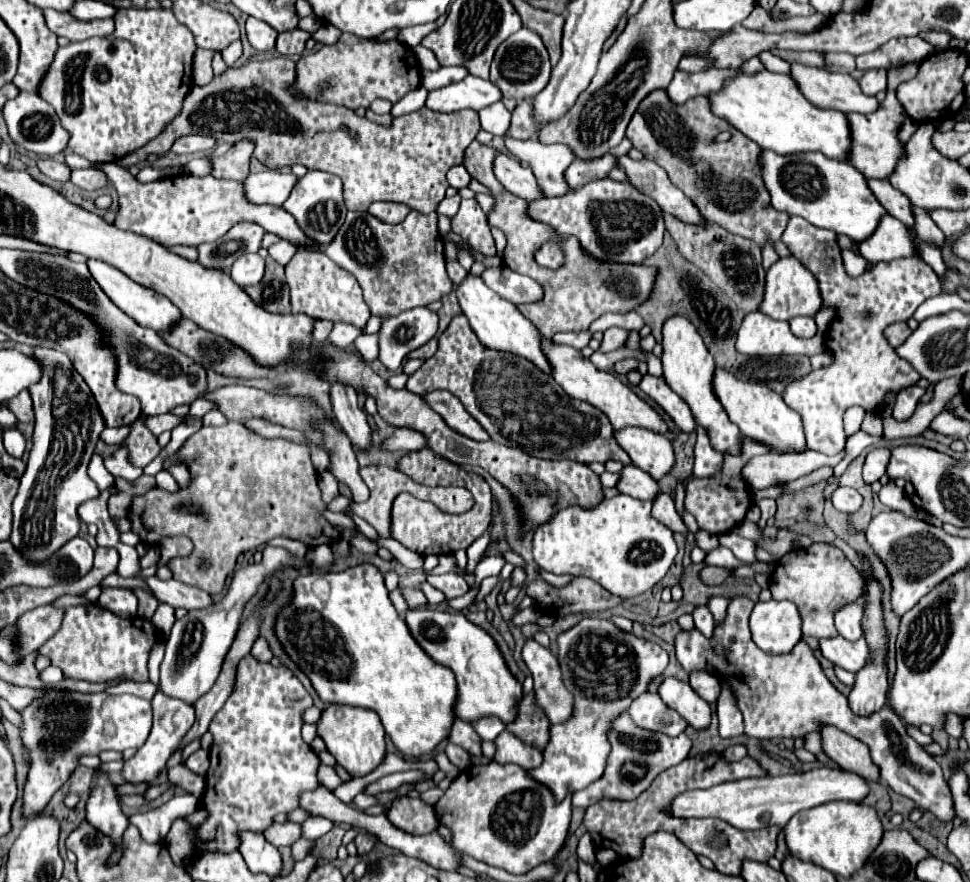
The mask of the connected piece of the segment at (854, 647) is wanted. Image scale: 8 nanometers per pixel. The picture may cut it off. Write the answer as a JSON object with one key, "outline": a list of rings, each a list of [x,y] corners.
{"outline":[[[835,637],[835,639],[821,639],[819,643],[825,659],[851,673],[861,671],[861,667],[865,667],[871,659],[871,649],[867,647],[865,639],[851,643],[843,637]]]}

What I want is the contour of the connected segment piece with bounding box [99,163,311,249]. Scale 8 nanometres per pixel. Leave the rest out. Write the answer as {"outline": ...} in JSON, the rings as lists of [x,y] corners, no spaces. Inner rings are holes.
{"outline":[[[105,163],[99,169],[107,175],[119,193],[119,213],[115,225],[125,231],[151,237],[167,249],[173,245],[197,247],[201,243],[213,243],[241,221],[259,223],[265,231],[297,245],[311,243],[311,239],[295,223],[293,215],[289,215],[283,207],[249,203],[249,199],[245,199],[245,187],[239,181],[223,181],[211,175],[193,177],[183,173],[153,183],[137,183],[135,177],[117,163]]]}

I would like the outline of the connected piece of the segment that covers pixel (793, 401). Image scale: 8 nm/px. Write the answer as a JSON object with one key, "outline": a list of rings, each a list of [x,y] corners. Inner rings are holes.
{"outline":[[[791,217],[791,219],[789,219],[787,229],[785,229],[785,233],[783,233],[783,243],[789,247],[789,251],[795,255],[795,259],[801,259],[801,263],[805,263],[805,267],[807,267],[809,271],[813,271],[813,277],[815,277],[817,283],[819,283],[819,291],[821,291],[821,299],[823,299],[823,305],[821,305],[821,307],[833,307],[833,309],[835,309],[835,319],[831,321],[831,325],[829,325],[829,329],[827,329],[827,333],[825,333],[825,347],[827,347],[827,351],[833,355],[833,363],[827,365],[827,367],[823,367],[823,369],[813,369],[811,373],[807,373],[807,375],[803,375],[803,377],[791,381],[791,383],[785,387],[785,391],[783,391],[783,399],[785,399],[785,403],[787,403],[793,411],[797,411],[797,413],[801,415],[803,431],[805,431],[805,439],[807,439],[807,449],[819,451],[819,453],[823,453],[823,455],[837,455],[837,453],[841,453],[843,447],[845,447],[843,413],[845,413],[851,405],[863,405],[865,411],[877,411],[877,413],[879,413],[881,407],[885,405],[885,395],[887,395],[887,393],[897,395],[901,389],[907,389],[907,387],[911,387],[911,385],[917,385],[917,381],[921,379],[921,377],[917,375],[917,371],[915,371],[905,359],[901,359],[901,357],[895,353],[895,349],[887,343],[887,339],[883,337],[883,331],[885,331],[885,327],[891,325],[891,323],[911,319],[913,313],[915,313],[915,309],[917,309],[925,299],[929,299],[929,297],[941,293],[941,281],[939,281],[939,277],[935,275],[935,271],[933,271],[925,261],[921,261],[921,259],[895,259],[893,263],[875,263],[873,269],[865,271],[863,275],[859,275],[859,277],[849,277],[849,275],[845,273],[845,267],[843,267],[841,247],[839,247],[839,243],[837,243],[837,233],[835,233],[835,231],[825,231],[825,229],[819,229],[819,227],[813,227],[811,223],[807,223],[807,221],[801,219],[801,217]]]}

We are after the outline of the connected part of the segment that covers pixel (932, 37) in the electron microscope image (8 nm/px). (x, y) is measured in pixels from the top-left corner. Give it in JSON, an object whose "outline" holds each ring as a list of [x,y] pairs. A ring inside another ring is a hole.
{"outline":[[[927,31],[927,33],[921,33],[919,35],[923,41],[931,43],[933,47],[939,47],[939,49],[947,49],[949,47],[949,41],[953,39],[951,35],[943,33],[943,31]]]}

